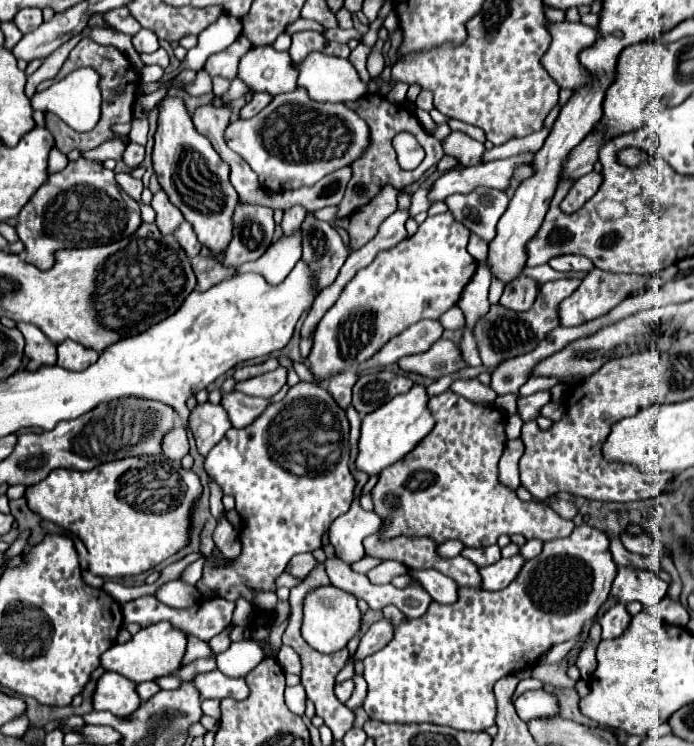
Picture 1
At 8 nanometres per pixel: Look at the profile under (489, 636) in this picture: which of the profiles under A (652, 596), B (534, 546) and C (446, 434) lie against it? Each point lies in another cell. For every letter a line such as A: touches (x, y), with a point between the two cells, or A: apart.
A: touches (612, 582)
B: touches (536, 555)
C: touches (560, 537)

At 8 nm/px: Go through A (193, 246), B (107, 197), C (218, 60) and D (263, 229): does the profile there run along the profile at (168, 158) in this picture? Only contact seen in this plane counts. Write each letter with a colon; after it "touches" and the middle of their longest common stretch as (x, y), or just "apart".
A: touches (194, 231)
B: apart
C: apart
D: touches (232, 227)

